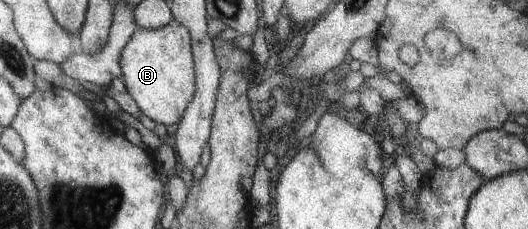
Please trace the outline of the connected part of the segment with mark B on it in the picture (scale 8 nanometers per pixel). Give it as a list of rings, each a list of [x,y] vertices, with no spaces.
[[[168,22],[158,29],[137,26],[128,43],[120,50],[121,79],[132,101],[142,114],[166,127],[177,125],[194,95],[194,63],[186,27]]]

